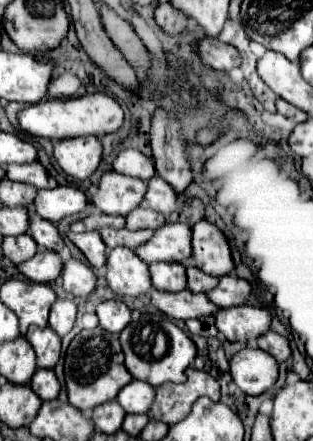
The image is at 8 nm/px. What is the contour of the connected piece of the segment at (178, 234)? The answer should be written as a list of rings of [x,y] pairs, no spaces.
[[[165,224],[155,236],[141,244],[137,250],[139,258],[147,264],[151,262],[189,262],[191,258],[191,228],[187,224]]]

